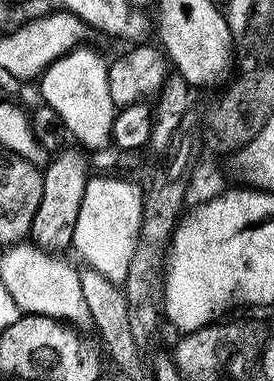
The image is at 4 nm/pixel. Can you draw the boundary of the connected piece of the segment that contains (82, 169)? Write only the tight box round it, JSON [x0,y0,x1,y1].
[29,148,89,253]

